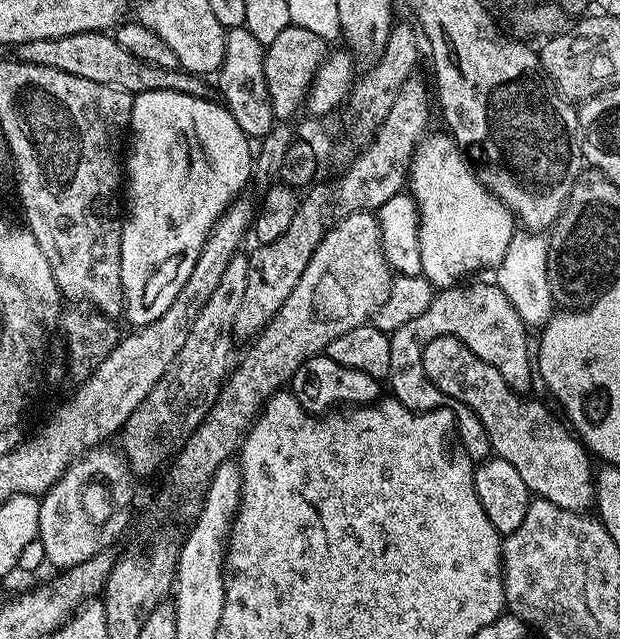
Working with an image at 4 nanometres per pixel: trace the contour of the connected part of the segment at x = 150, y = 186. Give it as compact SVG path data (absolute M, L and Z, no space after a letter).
M151 90L150 92L142 92L135 95L132 100L132 115L128 121L128 130L130 131L130 141L126 146L126 217L123 219L120 227L120 251L122 252L122 292L124 293L124 314L126 318L132 321L132 324L143 324L146 322L153 322L158 320L158 316L162 312L166 312L166 308L170 304L174 304L176 299L176 292L182 288L182 284L186 280L190 280L190 272L192 271L192 263L194 259L200 255L200 244L205 242L210 233L210 228L215 225L217 218L221 218L224 214L224 207L227 203L231 202L233 197L241 193L240 186L249 184L250 182L250 150L248 154L248 145L250 145L249 139L241 135L238 124L233 122L232 113L228 110L227 106L223 104L217 104L210 100L211 97L205 96L203 98L194 98L191 96L185 96L182 92L174 92L173 90Z

